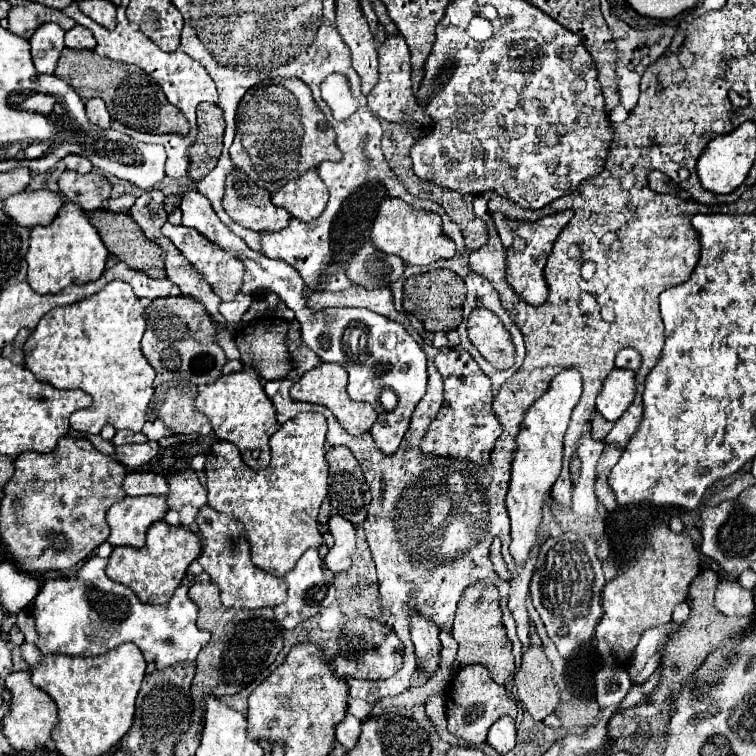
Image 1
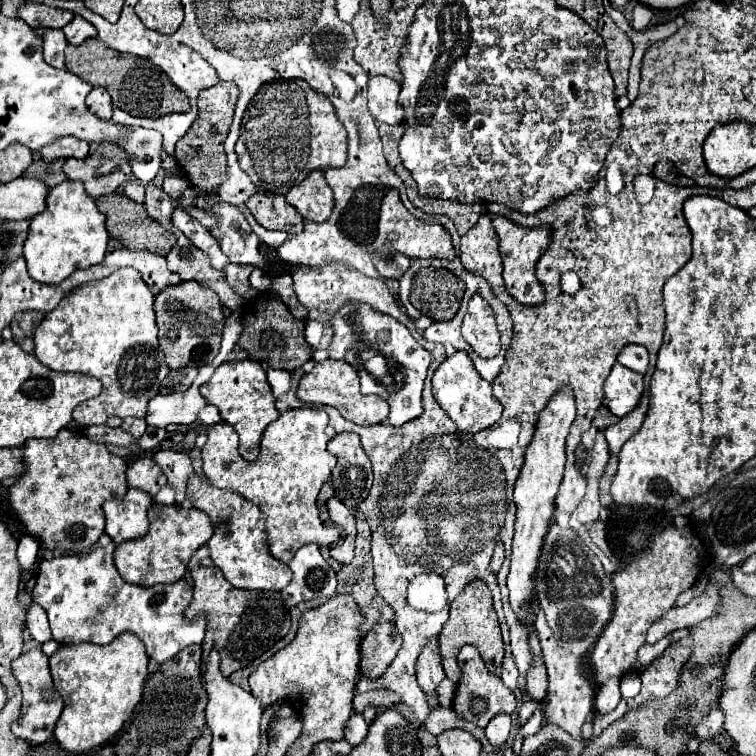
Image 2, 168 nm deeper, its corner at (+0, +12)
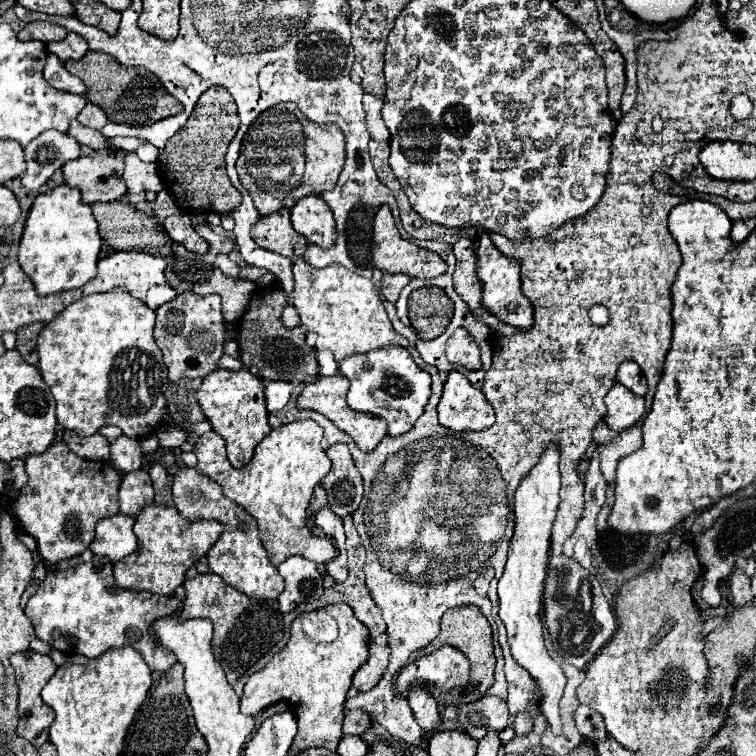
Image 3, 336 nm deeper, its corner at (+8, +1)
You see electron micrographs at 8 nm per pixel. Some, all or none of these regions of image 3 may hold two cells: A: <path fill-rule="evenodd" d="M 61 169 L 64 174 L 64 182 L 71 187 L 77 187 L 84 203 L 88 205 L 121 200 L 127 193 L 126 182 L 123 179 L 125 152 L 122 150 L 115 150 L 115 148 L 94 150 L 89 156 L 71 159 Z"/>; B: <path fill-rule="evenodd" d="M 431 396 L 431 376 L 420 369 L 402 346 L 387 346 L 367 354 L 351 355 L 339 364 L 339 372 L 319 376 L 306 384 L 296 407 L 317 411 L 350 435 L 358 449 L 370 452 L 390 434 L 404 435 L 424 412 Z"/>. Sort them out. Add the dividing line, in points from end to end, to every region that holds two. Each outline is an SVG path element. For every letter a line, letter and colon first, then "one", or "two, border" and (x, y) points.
A: one
B: two, border (339, 372), (349, 381), (346, 401), (350, 408), (381, 417), (387, 424), (388, 433)

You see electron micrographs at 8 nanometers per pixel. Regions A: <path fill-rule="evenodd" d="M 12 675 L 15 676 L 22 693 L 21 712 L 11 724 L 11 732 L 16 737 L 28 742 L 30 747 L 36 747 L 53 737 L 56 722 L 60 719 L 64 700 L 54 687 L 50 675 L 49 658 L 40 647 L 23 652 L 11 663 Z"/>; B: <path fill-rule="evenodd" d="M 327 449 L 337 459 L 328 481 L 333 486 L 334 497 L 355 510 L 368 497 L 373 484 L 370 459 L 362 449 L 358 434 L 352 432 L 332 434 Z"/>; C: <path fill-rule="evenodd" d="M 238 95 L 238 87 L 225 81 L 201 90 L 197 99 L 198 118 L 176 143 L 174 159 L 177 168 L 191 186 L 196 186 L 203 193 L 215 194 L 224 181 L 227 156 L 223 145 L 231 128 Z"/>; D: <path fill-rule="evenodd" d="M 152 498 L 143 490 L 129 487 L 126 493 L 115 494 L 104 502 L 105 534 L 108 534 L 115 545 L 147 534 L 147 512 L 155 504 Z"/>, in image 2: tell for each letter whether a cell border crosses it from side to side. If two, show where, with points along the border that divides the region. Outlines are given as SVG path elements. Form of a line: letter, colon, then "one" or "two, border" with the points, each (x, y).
A: one
B: one
C: one
D: one

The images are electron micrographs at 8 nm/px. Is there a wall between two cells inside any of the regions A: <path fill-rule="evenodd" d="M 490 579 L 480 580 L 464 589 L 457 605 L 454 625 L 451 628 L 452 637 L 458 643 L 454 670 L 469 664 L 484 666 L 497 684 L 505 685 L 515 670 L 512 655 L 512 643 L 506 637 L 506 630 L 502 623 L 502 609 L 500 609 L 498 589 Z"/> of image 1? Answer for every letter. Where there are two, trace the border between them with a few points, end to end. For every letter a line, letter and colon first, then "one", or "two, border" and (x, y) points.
A: one

